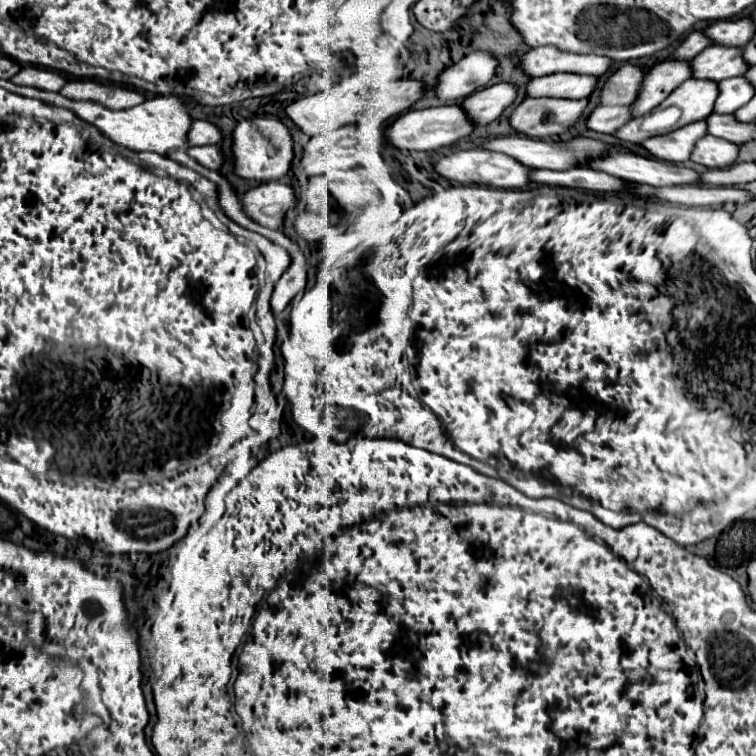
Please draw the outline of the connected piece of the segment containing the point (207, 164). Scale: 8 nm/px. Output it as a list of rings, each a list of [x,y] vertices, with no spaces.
[[[194,146],[194,148],[188,148],[188,156],[194,158],[204,168],[210,168],[210,170],[218,170],[222,166],[222,162],[224,162],[222,152],[220,152],[218,146]]]

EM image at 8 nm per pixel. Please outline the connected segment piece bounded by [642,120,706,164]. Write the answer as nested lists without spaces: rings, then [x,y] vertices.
[[[704,120],[692,122],[692,124],[684,126],[684,128],[668,132],[668,134],[652,136],[652,138],[648,138],[648,140],[642,142],[642,148],[646,148],[658,160],[678,164],[678,162],[688,160],[694,144],[702,136],[706,136],[706,124],[704,124]]]

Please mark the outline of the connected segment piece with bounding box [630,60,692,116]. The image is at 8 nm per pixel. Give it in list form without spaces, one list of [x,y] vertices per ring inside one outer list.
[[[666,60],[656,66],[652,66],[640,84],[638,98],[630,104],[630,110],[634,116],[648,114],[654,106],[658,106],[678,84],[688,80],[692,76],[690,62],[676,62]]]

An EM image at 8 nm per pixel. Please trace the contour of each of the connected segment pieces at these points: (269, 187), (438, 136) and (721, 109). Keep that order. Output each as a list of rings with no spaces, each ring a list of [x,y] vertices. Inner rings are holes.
[[[268,180],[248,190],[240,200],[246,216],[250,216],[260,226],[274,230],[282,226],[284,214],[294,208],[292,187],[277,180]]]
[[[458,104],[452,106],[436,106],[426,110],[408,110],[400,114],[390,124],[390,144],[400,150],[438,150],[442,146],[450,146],[456,140],[468,136],[474,130],[470,120],[466,118],[466,112]]]
[[[730,78],[718,82],[718,98],[714,102],[716,114],[732,114],[736,108],[742,108],[754,96],[754,88],[746,78]]]

